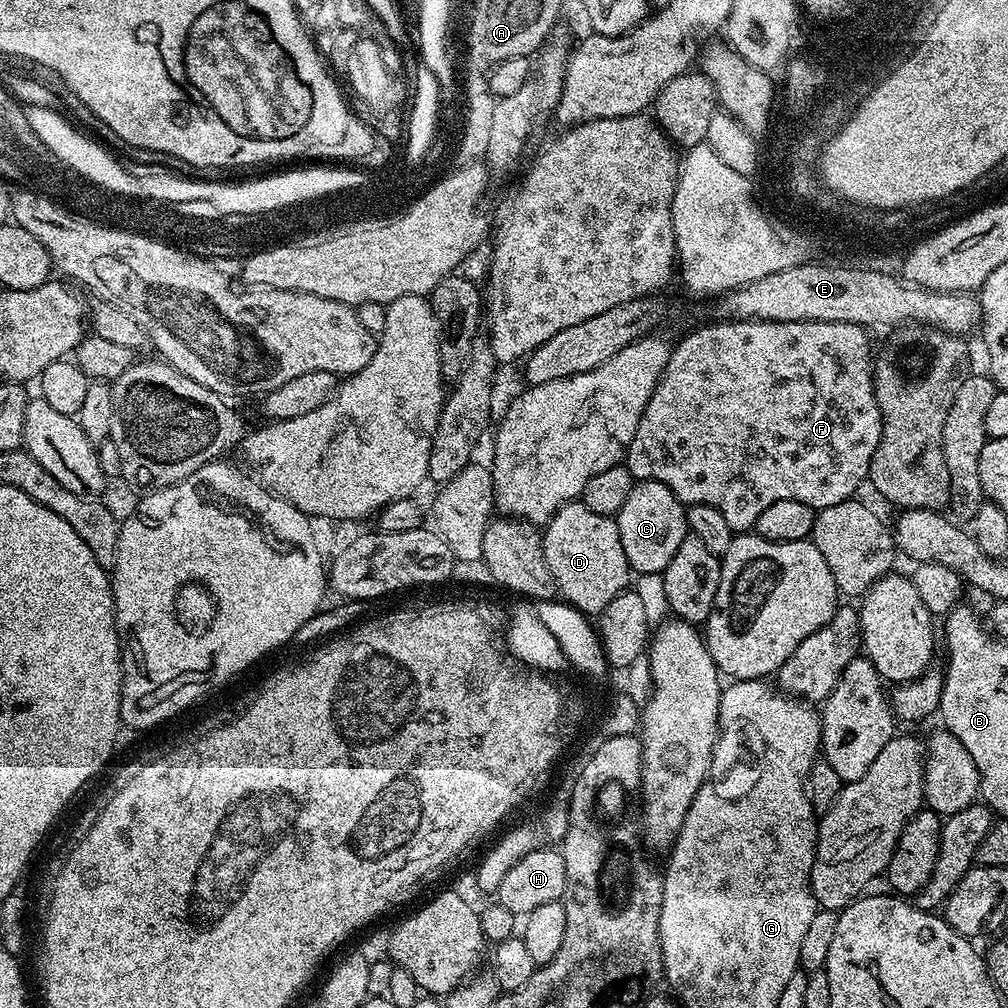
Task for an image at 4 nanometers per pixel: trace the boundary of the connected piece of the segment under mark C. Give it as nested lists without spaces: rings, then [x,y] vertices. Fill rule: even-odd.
[[[653,480],[633,483],[630,498],[622,502],[622,510],[614,519],[622,538],[622,550],[626,550],[628,567],[633,573],[663,573],[678,546],[682,546],[682,538],[690,535],[685,505],[666,486],[662,486],[662,482]]]

